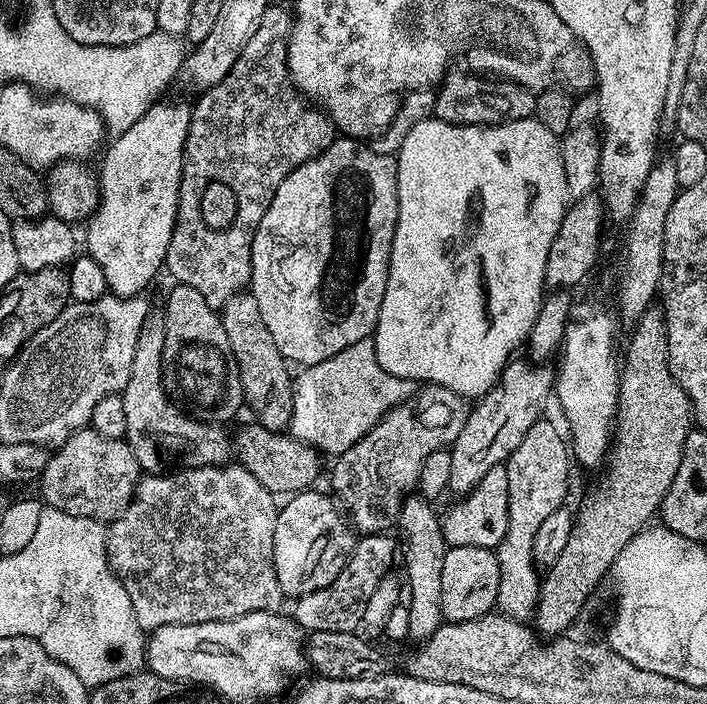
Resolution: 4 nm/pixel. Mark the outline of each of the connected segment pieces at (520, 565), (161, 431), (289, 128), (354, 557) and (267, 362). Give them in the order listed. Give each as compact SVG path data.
M548 418L534 422L506 465L510 482L510 526L506 526L506 538L494 549L500 567L496 608L513 620L527 621L536 609L542 576L534 558L534 536L538 534L538 526L554 510L565 507L567 501L564 499L568 496L570 444L565 433L561 429L560 432Z
M149 318L138 334L138 346L134 350L134 366L130 368L130 382L126 382L122 393L122 407L126 414L126 434L130 450L134 450L134 458L138 458L141 469L148 474L160 474L166 466L177 465L186 468L201 468L207 464L227 464L234 452L234 444L224 433L223 427L206 424L203 420L184 411L175 403L168 391L164 388L164 375L162 374L162 350L164 349L164 321L160 318Z
M269 6L266 14L262 14L262 22L258 22L258 30L254 30L254 38L246 42L246 50L238 54L238 62L213 88L208 89L195 101L192 110L192 121L188 127L188 137L184 150L190 150L190 154L202 154L202 146L214 148L222 146L230 150L228 154L244 154L248 152L248 170L256 174L256 180L262 176L268 180L268 192L276 192L278 186L282 186L285 178L298 166L302 166L308 160L313 160L318 154L322 154L333 140L337 139L336 125L328 119L325 112L321 112L315 104L299 95L296 86L288 74L288 35L292 32L293 17L284 8Z
M364 534L353 543L352 552L348 556L346 566L330 582L330 586L314 590L310 594L299 597L295 601L294 619L305 633L316 631L348 631L356 632L361 627L366 602L370 602L370 594L374 594L378 582L393 571L392 563L398 560L398 544L388 534Z
M251 291L234 294L234 298L224 304L220 321L226 330L226 339L230 342L234 362L238 362L238 374L242 378L242 394L247 411L252 411L256 415L253 416L255 423L266 430L285 431L292 422L294 376L288 373L289 361L278 350L274 334L266 330L266 322L262 322L262 313L258 311L258 301L252 297Z

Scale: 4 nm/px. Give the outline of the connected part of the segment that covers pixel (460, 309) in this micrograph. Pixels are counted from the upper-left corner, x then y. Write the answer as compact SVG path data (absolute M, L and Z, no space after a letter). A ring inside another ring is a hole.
M433 118L418 122L418 126L406 134L406 142L402 142L395 157L398 166L398 226L394 230L394 242L390 250L386 294L382 294L382 310L378 310L374 333L376 357L382 370L403 380L423 382L425 385L437 384L454 390L459 396L479 398L486 395L499 380L504 367L513 359L515 352L512 351L527 341L538 318L538 310L544 304L546 258L550 258L554 234L558 234L558 226L562 226L562 218L570 207L566 170L562 170L560 140L535 118L490 126L458 126Z

